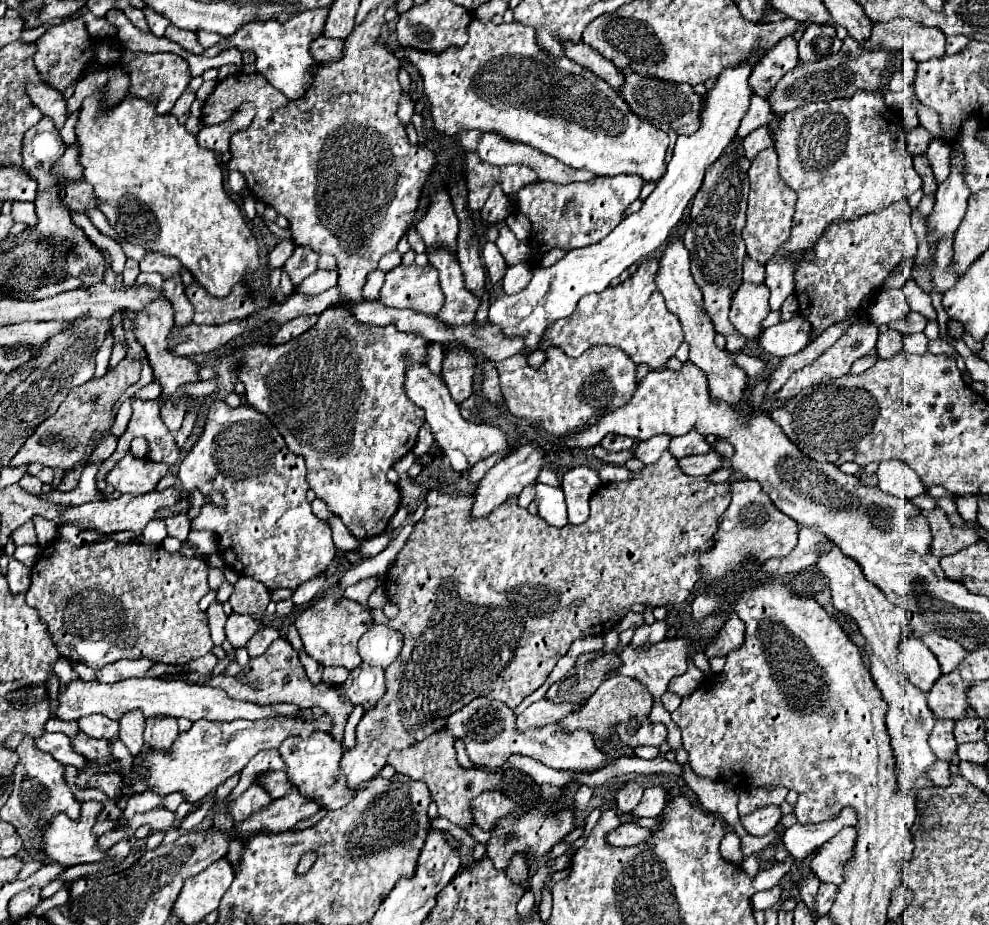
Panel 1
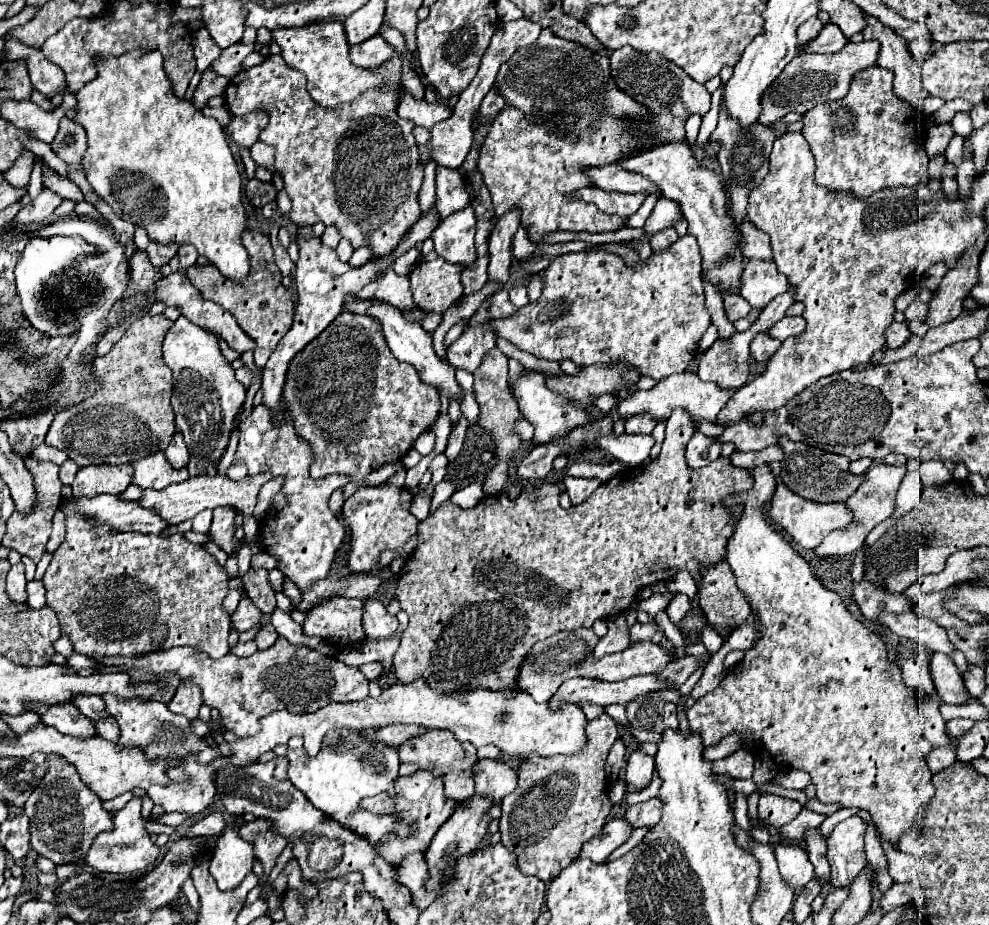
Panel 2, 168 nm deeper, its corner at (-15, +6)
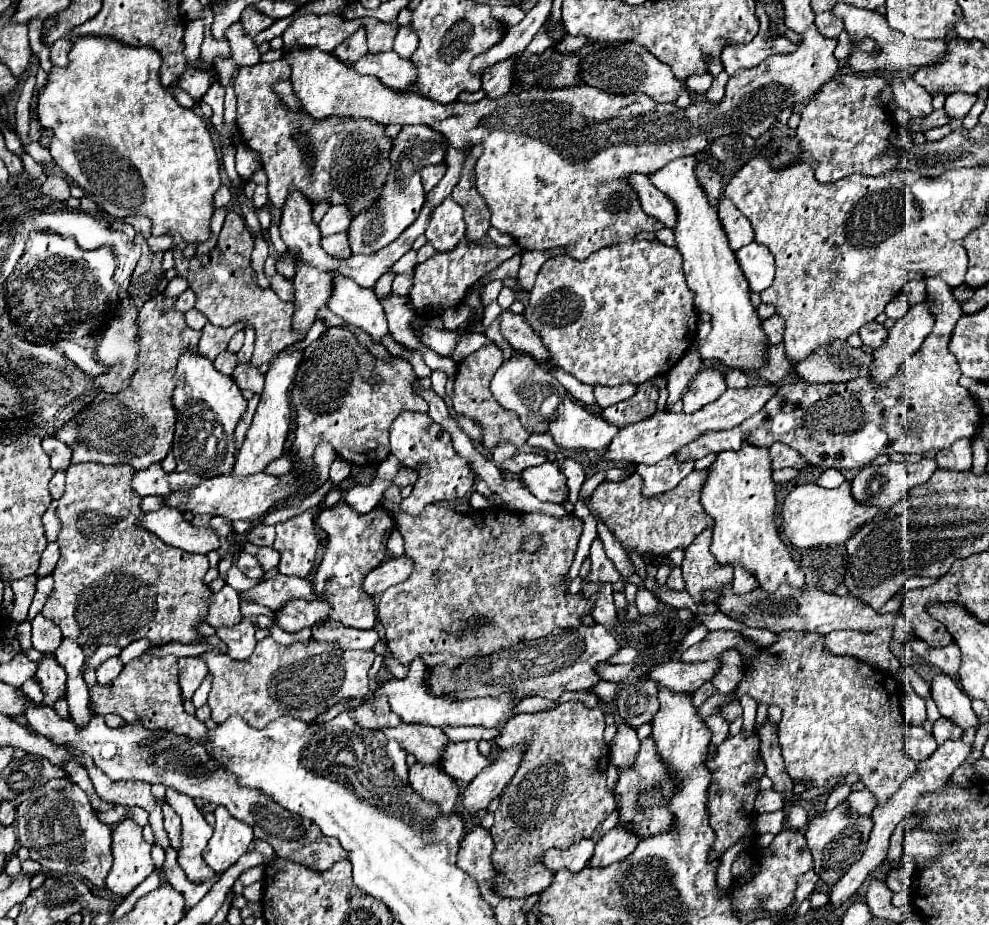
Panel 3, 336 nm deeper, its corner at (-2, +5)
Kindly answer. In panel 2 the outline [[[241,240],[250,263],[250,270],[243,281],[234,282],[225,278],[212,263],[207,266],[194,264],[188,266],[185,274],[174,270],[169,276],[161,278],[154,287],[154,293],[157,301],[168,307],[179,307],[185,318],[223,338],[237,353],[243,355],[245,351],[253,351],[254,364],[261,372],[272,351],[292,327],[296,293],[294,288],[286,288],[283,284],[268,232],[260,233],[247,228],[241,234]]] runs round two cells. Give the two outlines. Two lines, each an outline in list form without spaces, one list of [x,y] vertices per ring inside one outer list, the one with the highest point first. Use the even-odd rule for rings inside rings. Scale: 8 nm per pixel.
[[[247,228],[241,234],[241,240],[248,252],[250,263],[250,270],[243,281],[234,282],[225,278],[212,263],[207,266],[198,266],[198,264],[188,266],[185,275],[204,299],[211,300],[232,314],[238,326],[254,340],[256,344],[253,350],[254,364],[257,371],[261,372],[270,359],[272,351],[292,327],[296,293],[294,288],[286,288],[283,284],[283,276],[276,266],[268,232],[260,233]]]
[[[174,270],[169,276],[161,278],[159,282],[156,283],[156,287],[154,287],[154,293],[157,301],[162,301],[165,303],[165,306],[168,307],[179,307],[185,318],[191,320],[196,326],[201,326],[203,330],[213,332],[217,337],[223,338],[223,340],[227,342],[227,345],[230,346],[232,350],[236,350],[237,353],[243,355],[245,351],[253,351],[255,349],[256,344],[254,340],[238,326],[232,314],[229,314],[222,306],[219,306],[211,300],[204,299],[199,290],[189,282],[187,276],[180,273],[179,270]]]

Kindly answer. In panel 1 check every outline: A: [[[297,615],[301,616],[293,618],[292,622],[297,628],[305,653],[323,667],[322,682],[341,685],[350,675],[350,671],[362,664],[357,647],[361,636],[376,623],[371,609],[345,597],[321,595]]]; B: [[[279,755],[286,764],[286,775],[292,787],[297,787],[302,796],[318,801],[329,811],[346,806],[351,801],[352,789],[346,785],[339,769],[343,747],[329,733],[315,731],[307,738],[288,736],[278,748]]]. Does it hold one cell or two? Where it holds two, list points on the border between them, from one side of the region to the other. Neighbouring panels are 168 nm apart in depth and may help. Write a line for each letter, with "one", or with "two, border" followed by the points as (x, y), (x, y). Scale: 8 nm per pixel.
A: two, border (323, 667), (341, 666), (350, 670)
B: one

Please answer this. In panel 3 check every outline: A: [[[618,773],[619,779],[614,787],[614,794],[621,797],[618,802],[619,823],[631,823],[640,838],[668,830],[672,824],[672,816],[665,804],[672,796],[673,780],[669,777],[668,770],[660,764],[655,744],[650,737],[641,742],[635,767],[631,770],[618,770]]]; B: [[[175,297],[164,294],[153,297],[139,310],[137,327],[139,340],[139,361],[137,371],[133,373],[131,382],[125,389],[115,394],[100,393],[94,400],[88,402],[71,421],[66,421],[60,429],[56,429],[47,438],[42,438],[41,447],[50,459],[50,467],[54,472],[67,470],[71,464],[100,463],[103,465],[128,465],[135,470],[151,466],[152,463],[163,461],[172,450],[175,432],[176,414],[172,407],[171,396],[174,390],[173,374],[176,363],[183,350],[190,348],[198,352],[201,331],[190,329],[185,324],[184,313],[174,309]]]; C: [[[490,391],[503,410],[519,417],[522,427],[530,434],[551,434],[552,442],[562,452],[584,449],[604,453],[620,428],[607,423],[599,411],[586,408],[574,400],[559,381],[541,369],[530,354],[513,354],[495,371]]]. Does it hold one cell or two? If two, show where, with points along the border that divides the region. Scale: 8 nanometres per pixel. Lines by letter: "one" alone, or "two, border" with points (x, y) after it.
A: one
B: two, border (50, 436), (62, 441), (70, 449), (71, 463)
C: one

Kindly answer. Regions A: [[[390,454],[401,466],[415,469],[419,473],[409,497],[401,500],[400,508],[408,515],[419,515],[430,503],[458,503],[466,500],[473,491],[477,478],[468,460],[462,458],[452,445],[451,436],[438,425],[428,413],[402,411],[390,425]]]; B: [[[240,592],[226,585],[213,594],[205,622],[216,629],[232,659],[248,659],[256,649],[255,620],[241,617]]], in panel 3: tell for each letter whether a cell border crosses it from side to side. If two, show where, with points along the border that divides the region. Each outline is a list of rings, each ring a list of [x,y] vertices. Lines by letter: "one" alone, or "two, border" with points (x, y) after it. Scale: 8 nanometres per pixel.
A: one
B: two, border (244, 618), (232, 626), (220, 627), (216, 630)

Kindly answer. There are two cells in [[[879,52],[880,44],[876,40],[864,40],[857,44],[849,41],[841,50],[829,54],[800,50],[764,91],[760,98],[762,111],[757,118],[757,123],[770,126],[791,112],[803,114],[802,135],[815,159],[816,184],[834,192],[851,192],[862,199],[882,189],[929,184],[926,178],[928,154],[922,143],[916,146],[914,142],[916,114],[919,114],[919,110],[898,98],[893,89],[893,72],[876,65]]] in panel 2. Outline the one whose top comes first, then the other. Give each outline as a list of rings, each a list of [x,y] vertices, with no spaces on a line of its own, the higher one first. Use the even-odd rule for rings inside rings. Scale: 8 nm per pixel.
[[[864,40],[857,44],[849,41],[841,50],[829,54],[800,50],[796,58],[784,67],[779,77],[764,91],[763,97],[760,98],[762,111],[757,123],[770,126],[791,112],[804,115],[820,104],[844,98],[849,91],[852,77],[861,70],[875,66],[879,52],[880,44],[876,40]]]
[[[878,65],[861,70],[852,77],[849,91],[844,98],[828,101],[805,112],[801,120],[804,124],[802,135],[810,145],[810,151],[815,159],[814,177],[817,185],[834,192],[851,192],[858,198],[866,199],[882,189],[929,184],[926,178],[928,154],[922,143],[916,146],[914,142],[916,114],[919,114],[919,110],[898,98],[893,89],[894,77],[891,70]]]

